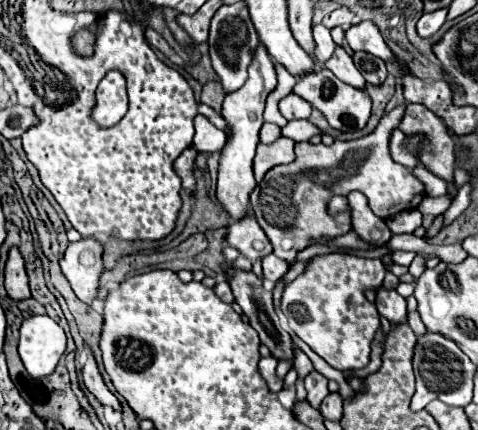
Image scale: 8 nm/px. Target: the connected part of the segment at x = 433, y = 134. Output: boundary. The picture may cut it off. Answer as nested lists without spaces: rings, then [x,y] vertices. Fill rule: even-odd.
[[[407,104],[407,112],[399,128],[405,134],[425,134],[429,146],[421,152],[421,164],[427,166],[437,176],[449,182],[449,192],[455,194],[453,188],[453,140],[439,116],[431,114],[421,104]]]

